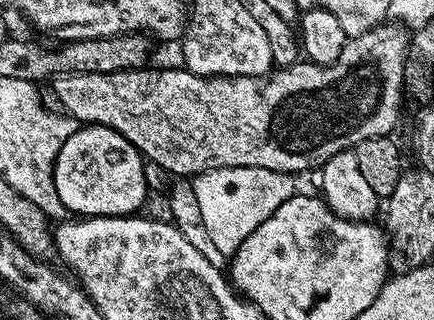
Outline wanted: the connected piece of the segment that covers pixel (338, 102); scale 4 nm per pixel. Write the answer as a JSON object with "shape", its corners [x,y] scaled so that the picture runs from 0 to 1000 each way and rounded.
{"shape":[[[889,66],[827,109],[800,119],[793,153],[774,194],[756,209],[740,209],[735,197],[684,191],[668,206],[643,206],[624,219],[611,241],[583,247],[548,234],[541,241],[486,241],[454,234],[440,222],[410,209],[382,209],[376,222],[346,222],[348,216],[302,216],[295,222],[251,222],[249,228],[203,228],[200,234],[136,234],[122,250],[124,297],[134,306],[131,331],[154,359],[189,391],[235,384],[242,397],[267,403],[327,481],[329,500],[357,509],[373,534],[385,534],[392,553],[431,550],[449,553],[479,531],[509,522],[588,519],[597,528],[645,531],[659,544],[677,547],[687,534],[714,534],[740,525],[770,481],[804,472],[829,441],[864,434],[878,422],[896,425],[899,406],[917,384],[917,331],[931,313],[931,250],[935,241],[935,191],[945,156],[947,113],[933,81],[908,66]]]}

